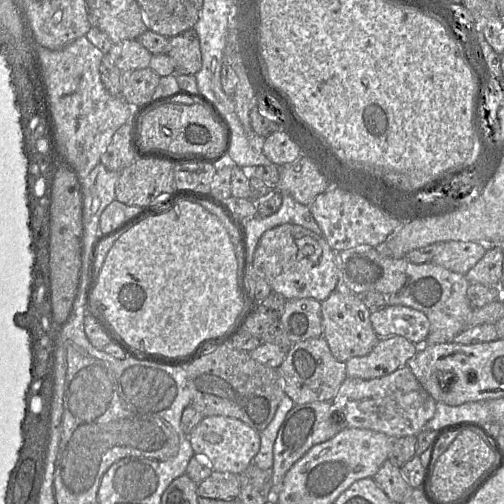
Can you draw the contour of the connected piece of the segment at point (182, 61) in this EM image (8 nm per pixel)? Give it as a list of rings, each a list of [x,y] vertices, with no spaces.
[[[191,28],[168,37],[168,55],[174,61],[174,74],[195,74],[202,66],[199,37]]]

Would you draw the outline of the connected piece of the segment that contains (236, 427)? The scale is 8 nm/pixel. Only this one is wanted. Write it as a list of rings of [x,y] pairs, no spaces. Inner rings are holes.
[[[227,416],[204,417],[188,437],[197,459],[205,457],[214,471],[235,475],[240,475],[253,463],[261,444],[260,432]]]

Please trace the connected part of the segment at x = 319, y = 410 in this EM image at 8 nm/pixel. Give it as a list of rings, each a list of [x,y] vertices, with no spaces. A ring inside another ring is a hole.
[[[332,401],[311,402],[304,405],[295,405],[287,414],[279,428],[274,448],[271,500],[277,501],[277,494],[282,489],[287,472],[299,461],[313,446],[326,442],[338,434],[345,426],[341,416],[334,412]]]

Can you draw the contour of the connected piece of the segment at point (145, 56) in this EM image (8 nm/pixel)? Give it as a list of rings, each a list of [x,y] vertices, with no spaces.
[[[138,39],[113,43],[111,49],[105,55],[121,71],[147,68],[152,57],[152,53]]]

